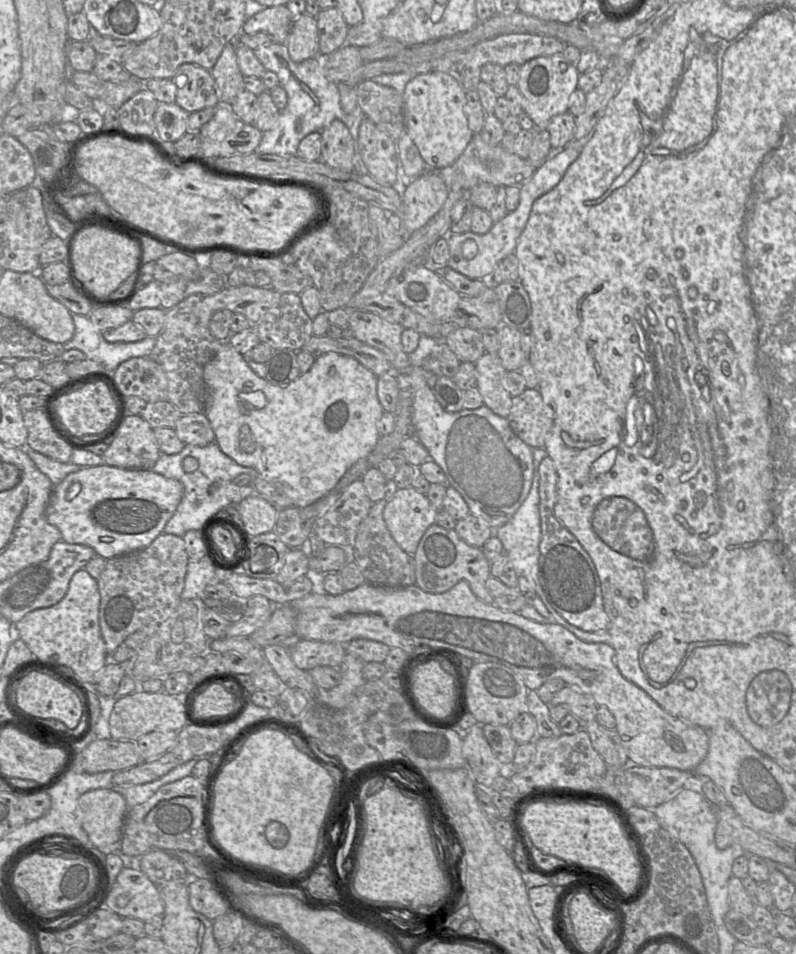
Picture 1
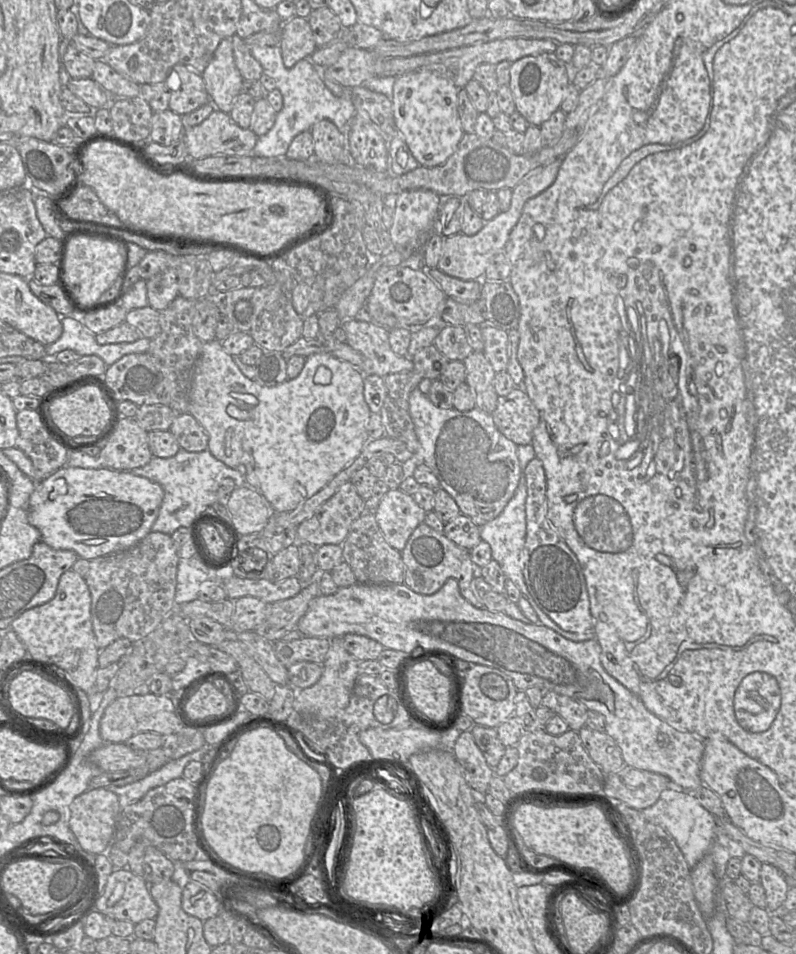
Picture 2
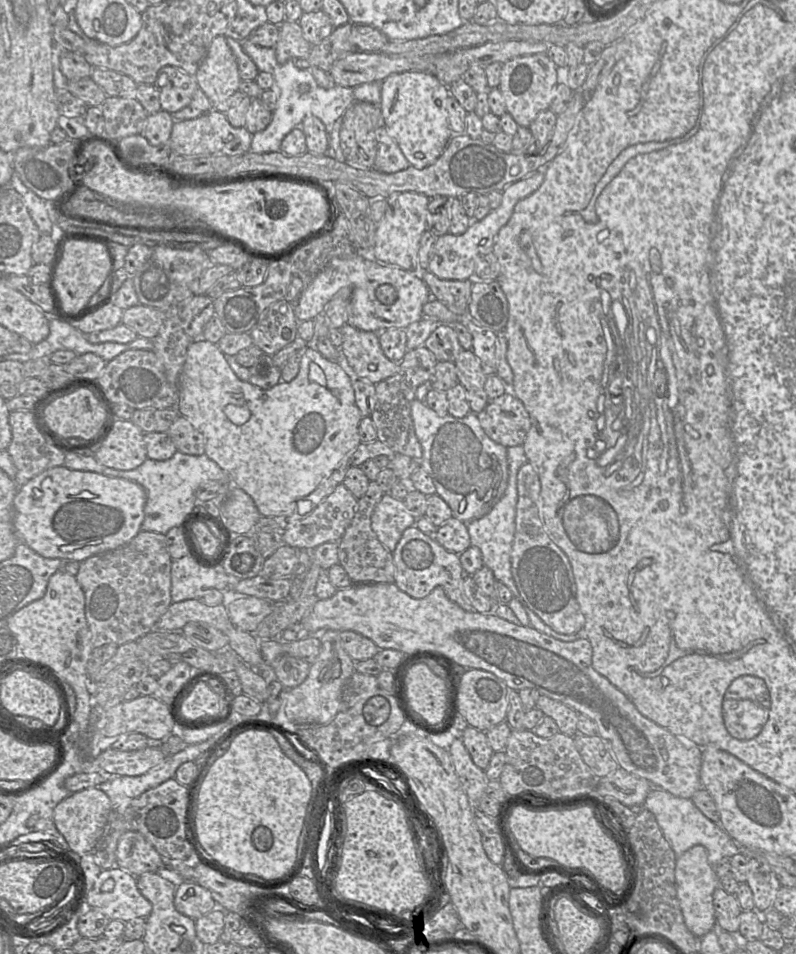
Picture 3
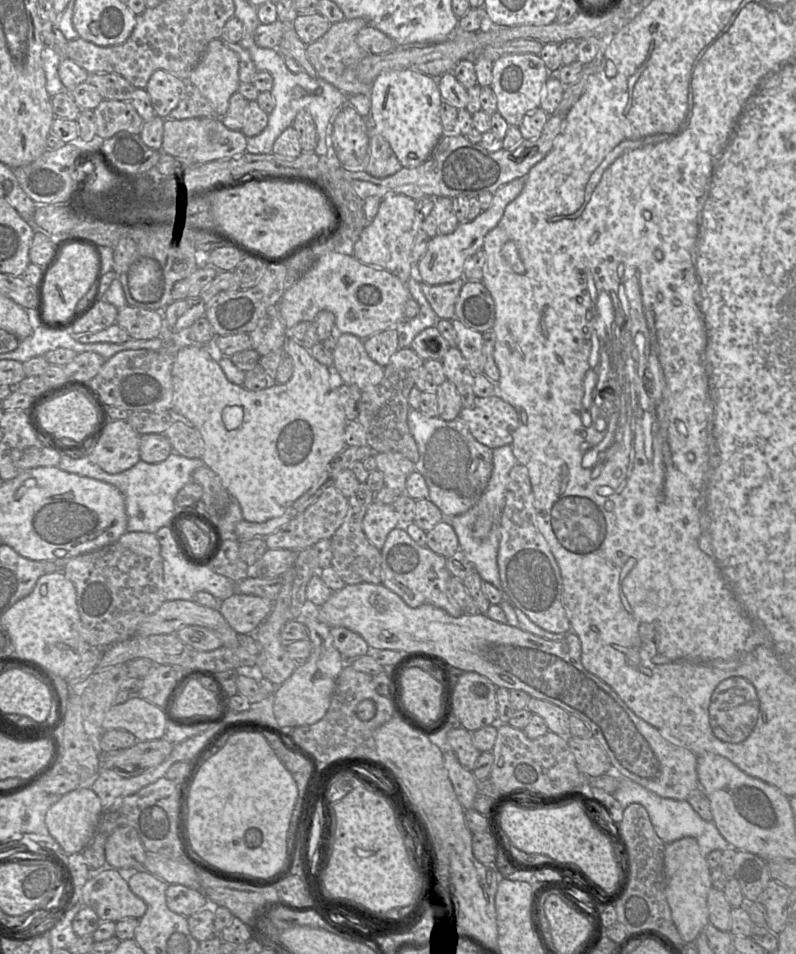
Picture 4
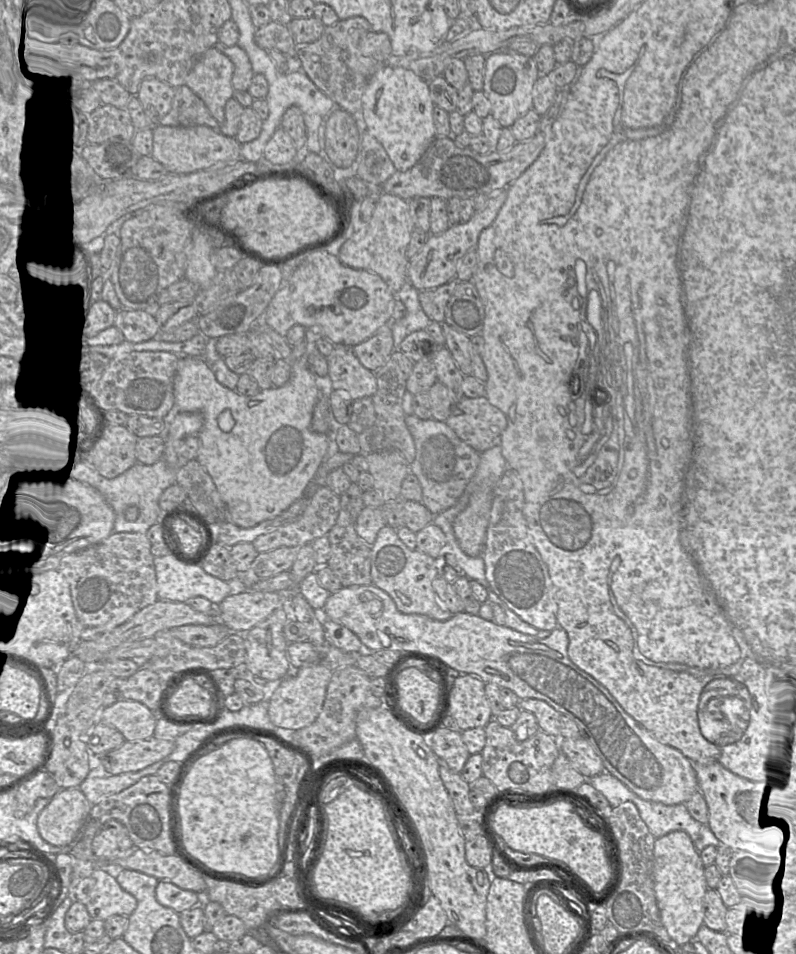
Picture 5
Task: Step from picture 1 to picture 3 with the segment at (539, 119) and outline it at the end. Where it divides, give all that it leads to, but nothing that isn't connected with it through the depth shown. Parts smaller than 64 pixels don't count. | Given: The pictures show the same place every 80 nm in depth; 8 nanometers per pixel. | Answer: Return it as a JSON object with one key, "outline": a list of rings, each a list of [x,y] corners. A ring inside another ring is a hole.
{"outline":[[[546,53],[516,57],[503,63],[498,89],[503,95],[506,112],[520,127],[529,127],[540,112],[549,110],[558,83],[566,83],[568,70],[568,66],[557,67]]]}

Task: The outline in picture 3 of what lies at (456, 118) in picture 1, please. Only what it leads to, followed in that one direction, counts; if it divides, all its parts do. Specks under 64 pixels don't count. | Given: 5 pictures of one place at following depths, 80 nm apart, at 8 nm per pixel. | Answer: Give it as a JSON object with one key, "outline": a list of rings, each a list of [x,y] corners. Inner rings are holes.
{"outline":[[[407,71],[381,81],[380,107],[388,134],[417,169],[434,164],[455,135],[449,128],[447,100],[449,87],[429,72]]]}

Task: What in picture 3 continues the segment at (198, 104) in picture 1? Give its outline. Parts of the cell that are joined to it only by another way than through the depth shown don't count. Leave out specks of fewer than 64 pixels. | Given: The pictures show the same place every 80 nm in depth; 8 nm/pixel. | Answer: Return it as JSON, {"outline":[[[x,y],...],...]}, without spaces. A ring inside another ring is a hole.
{"outline":[[[175,66],[162,67],[154,85],[160,93],[161,109],[170,114],[187,106],[199,88],[194,75]]]}

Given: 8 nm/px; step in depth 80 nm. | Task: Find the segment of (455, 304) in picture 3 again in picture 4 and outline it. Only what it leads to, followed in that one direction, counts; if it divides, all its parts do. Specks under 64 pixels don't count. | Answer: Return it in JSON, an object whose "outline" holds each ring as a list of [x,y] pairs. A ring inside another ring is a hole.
{"outline":[[[460,279],[441,285],[420,283],[423,295],[439,319],[452,320],[454,318],[455,303],[465,281],[468,280]]]}

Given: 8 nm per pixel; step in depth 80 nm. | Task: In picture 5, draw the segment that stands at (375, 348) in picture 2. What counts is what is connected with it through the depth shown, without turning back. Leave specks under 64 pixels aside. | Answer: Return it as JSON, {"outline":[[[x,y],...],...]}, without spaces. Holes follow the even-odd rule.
{"outline":[[[335,345],[335,349],[327,357],[327,375],[334,391],[347,394],[355,401],[373,395],[377,389],[377,381],[375,373],[360,363],[352,347]]]}

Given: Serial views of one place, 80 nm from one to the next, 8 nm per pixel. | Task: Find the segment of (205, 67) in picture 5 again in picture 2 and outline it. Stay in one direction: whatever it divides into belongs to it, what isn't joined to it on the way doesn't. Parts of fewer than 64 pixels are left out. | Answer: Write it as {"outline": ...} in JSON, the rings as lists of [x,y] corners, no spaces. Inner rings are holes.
{"outline":[[[231,37],[219,43],[201,76],[210,102],[216,109],[229,113],[235,98],[242,92],[243,81],[235,64]]]}

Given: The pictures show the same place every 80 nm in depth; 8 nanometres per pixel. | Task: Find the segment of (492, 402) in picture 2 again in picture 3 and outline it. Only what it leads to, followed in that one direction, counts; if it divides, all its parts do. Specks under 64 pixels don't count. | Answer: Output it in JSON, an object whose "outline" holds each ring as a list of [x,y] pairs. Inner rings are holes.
{"outline":[[[462,350],[454,360],[458,383],[463,385],[470,409],[474,413],[481,412],[488,404],[485,392],[487,374],[484,373],[480,359],[472,350]]]}

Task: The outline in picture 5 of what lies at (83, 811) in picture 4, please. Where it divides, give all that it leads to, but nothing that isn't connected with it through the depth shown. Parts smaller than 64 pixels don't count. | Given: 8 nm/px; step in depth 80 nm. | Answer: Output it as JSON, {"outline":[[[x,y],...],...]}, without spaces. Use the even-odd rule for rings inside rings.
{"outline":[[[79,787],[61,789],[38,815],[40,836],[53,846],[70,847],[92,806]]]}

